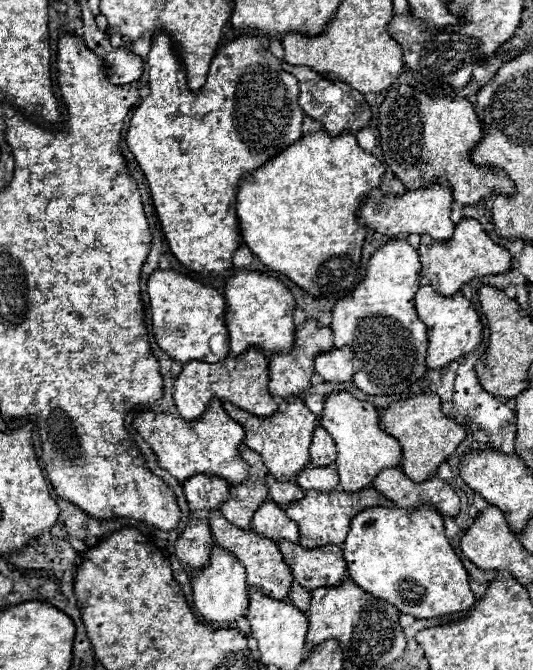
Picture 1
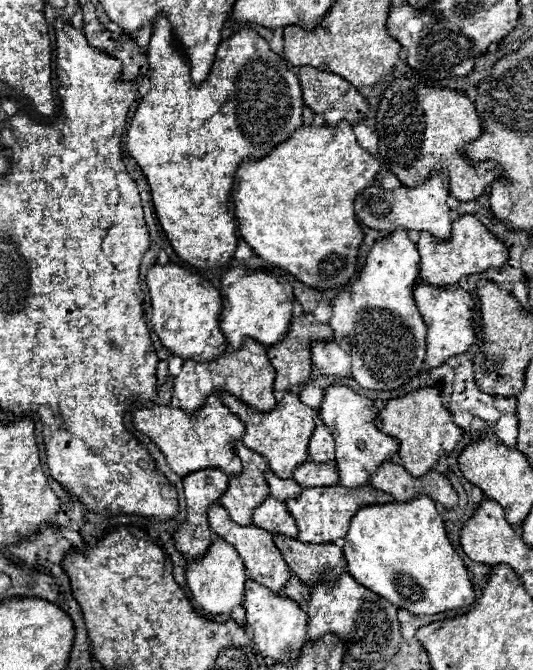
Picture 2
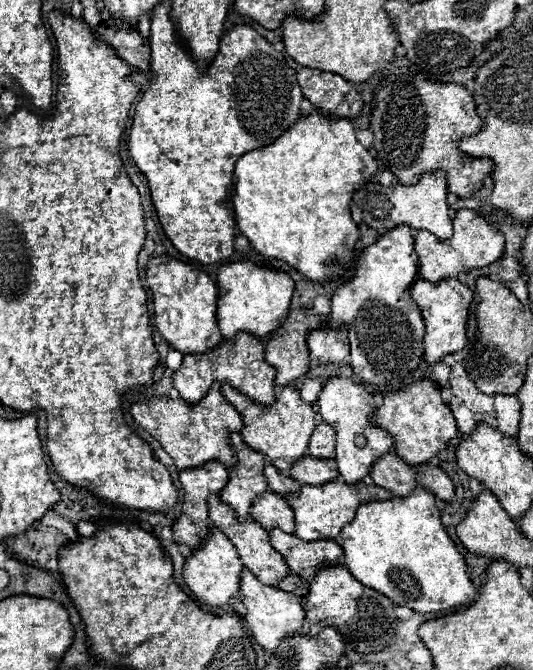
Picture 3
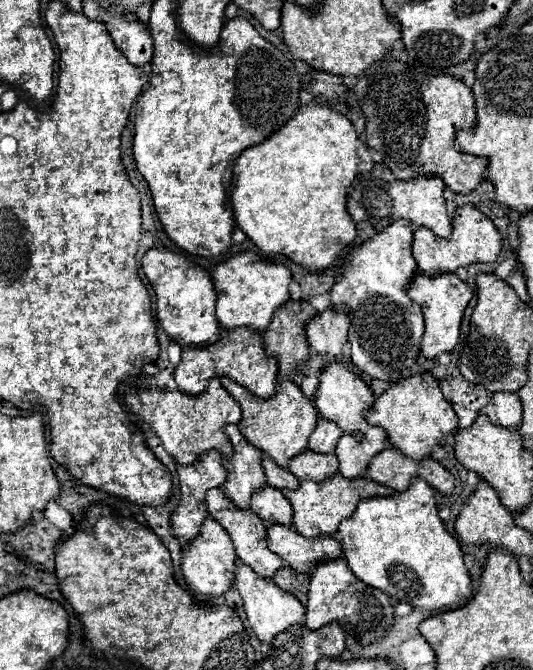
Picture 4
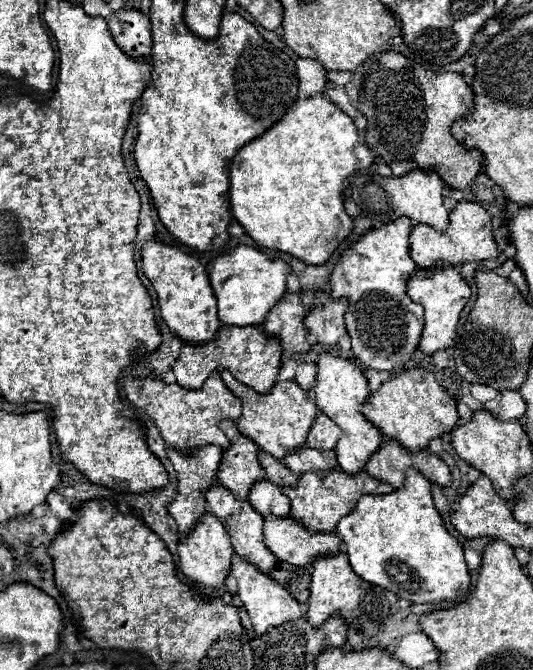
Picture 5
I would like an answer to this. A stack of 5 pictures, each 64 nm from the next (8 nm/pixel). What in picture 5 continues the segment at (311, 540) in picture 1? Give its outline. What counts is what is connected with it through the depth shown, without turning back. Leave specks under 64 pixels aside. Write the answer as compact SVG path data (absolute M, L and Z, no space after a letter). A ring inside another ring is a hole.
M338 468L326 470L326 472L306 472L298 478L298 486L290 488L290 486L282 486L280 488L288 498L290 498L290 514L294 520L302 522L308 530L312 532L332 532L336 530L336 524L340 518L344 518L352 508L354 502L366 494L378 496L378 494L388 494L394 488L382 480L372 478L366 470L358 472L358 474L346 474Z

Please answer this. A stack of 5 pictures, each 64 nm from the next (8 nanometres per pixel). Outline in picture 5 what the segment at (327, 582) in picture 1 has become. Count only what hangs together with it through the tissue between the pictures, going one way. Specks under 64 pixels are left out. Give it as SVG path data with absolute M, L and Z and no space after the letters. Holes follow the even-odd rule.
M264 518L264 540L272 554L292 566L308 566L318 556L340 550L340 538L336 534L312 534L294 518Z

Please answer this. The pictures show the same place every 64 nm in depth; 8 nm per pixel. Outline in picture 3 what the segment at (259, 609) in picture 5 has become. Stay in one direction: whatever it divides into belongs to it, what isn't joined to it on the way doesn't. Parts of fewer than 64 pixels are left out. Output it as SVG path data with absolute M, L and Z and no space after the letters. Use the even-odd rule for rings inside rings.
M242 568L242 578L240 578L240 598L246 606L246 624L252 630L252 636L256 638L256 642L274 652L276 646L280 644L280 640L290 634L290 632L300 632L302 624L304 624L304 608L300 604L300 600L290 594L284 592L276 586L264 586L248 568Z

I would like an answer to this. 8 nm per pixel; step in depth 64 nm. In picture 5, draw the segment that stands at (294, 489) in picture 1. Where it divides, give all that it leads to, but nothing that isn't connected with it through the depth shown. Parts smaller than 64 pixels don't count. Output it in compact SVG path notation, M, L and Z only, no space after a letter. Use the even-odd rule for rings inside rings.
M264 450L258 452L258 458L266 472L268 482L272 482L276 486L292 486L292 488L298 484L298 476L292 470L288 470L280 460L272 458L270 454L264 454Z

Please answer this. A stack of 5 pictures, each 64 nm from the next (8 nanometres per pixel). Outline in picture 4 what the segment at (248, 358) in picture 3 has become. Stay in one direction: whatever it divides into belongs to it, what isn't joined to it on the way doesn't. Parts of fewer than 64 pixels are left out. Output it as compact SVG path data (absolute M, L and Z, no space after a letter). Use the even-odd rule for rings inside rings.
M252 328L222 330L216 344L206 346L206 348L182 350L182 360L174 370L174 380L176 380L178 388L188 394L204 392L208 386L208 378L216 378L216 376L230 376L240 386L248 388L254 396L270 398L276 388L278 362L276 362L276 358L266 354L260 332L256 332Z

